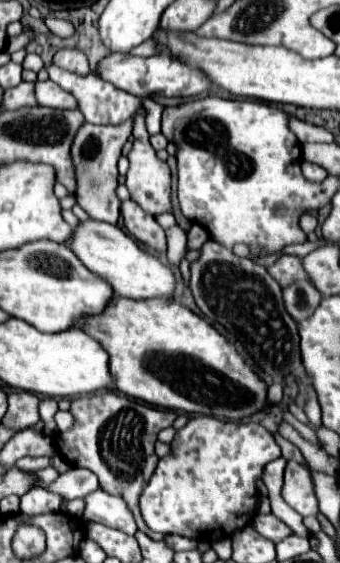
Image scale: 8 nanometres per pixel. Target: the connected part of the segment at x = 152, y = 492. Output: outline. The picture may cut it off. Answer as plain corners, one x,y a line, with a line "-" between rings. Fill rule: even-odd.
191,417
187,421
187,425
183,429
179,429
175,433
175,439
171,441
171,453
165,455
163,459
159,459
159,465
157,469
153,471
149,483
145,485
145,489
141,491
141,497
139,497
139,507
141,507
141,515
147,523
147,527
151,531
157,531
157,533
165,533
165,535
181,535
181,537
191,537
191,539
197,539
197,541
219,541
223,537
231,537
231,533
243,529
249,525
249,521
257,515
257,507
259,507
259,485
257,481
261,479
261,473
263,473
263,467
281,457
281,449
279,445
275,443
275,437
265,429
261,427
259,423
231,423
231,421
219,421
215,417

